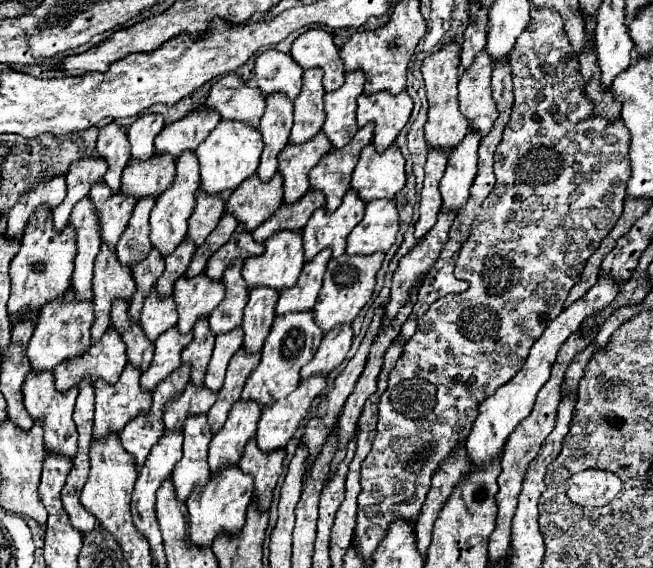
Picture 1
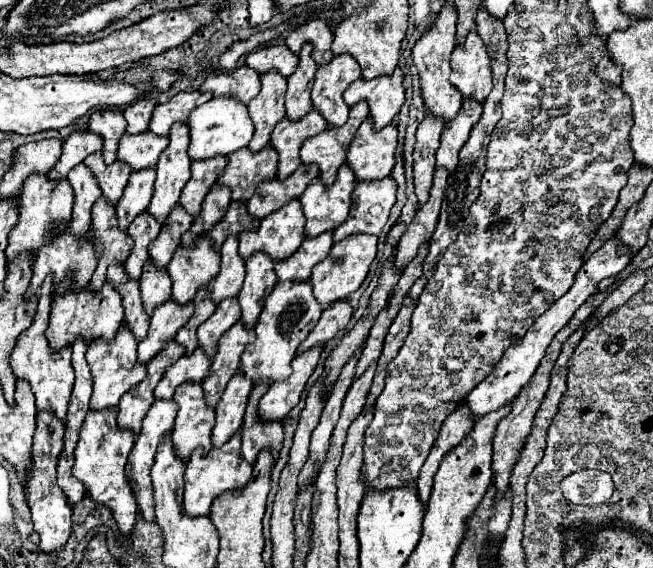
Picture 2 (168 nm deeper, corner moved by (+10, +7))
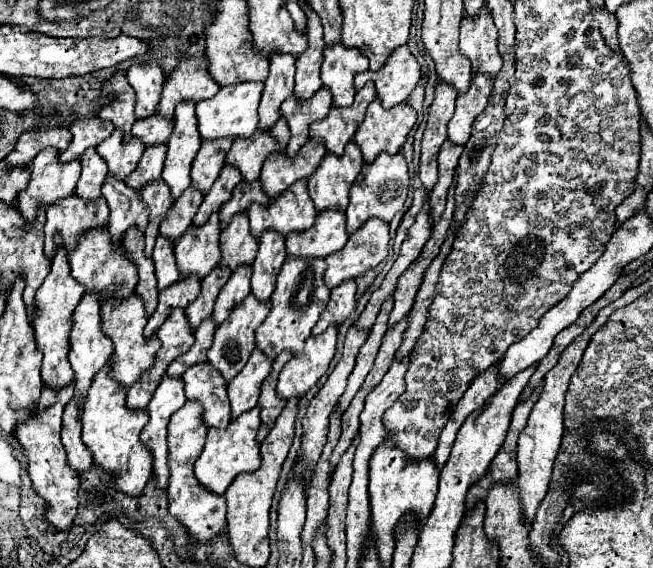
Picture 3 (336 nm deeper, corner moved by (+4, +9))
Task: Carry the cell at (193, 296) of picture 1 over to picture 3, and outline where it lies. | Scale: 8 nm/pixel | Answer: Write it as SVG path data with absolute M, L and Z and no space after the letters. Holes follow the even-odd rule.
M212 213L202 227L188 227L188 231L174 245L180 277L196 275L204 279L220 263L220 227L218 213Z

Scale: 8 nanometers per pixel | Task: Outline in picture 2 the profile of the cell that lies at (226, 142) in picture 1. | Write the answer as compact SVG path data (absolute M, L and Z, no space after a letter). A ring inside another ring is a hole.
M212 97L208 103L196 107L188 119L190 127L190 149L188 155L192 159L210 159L216 155L228 155L242 147L248 147L250 137L254 133L252 121L248 117L248 109L238 99L230 97Z

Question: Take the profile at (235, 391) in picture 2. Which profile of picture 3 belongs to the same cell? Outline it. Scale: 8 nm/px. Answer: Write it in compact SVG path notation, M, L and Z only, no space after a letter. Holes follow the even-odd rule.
M254 349L244 369L228 383L228 399L232 407L232 419L250 411L258 403L260 385L272 371L272 361L262 351Z

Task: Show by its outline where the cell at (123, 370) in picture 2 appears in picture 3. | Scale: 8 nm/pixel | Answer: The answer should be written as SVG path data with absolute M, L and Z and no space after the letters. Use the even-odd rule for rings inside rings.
M130 295L128 299L104 299L102 303L102 329L104 335L108 335L114 343L114 353L112 353L112 369L108 377L118 381L124 389L130 389L134 383L142 379L152 369L154 355L160 349L160 341L154 335L152 339L144 339L142 329L146 325L146 313L144 313L144 303L138 295Z

